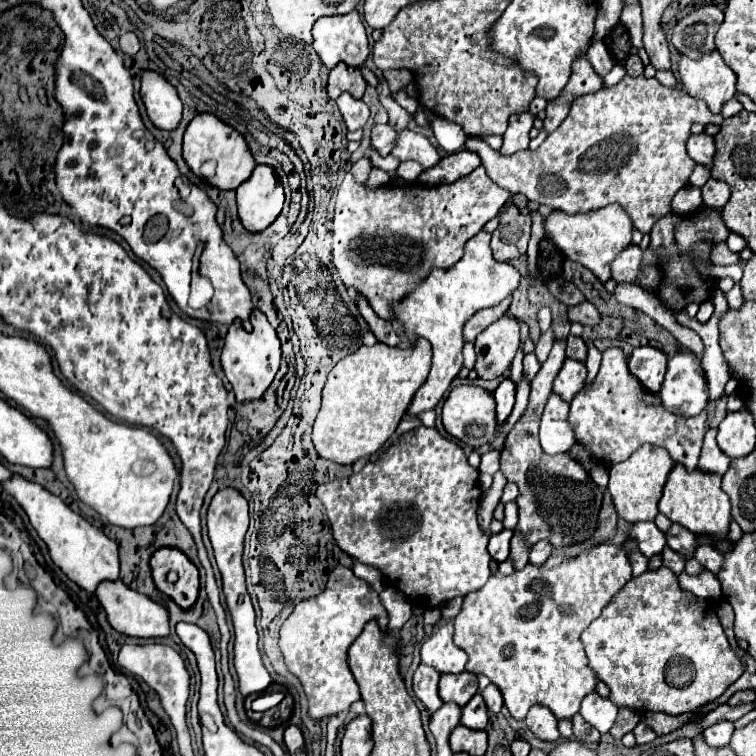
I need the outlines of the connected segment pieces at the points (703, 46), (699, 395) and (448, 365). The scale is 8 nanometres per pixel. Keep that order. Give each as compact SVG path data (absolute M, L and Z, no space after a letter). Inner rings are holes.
M700 5L676 23L676 27L672 29L672 43L678 53L698 59L704 53L716 49L714 35L722 21L724 13L716 5Z
M680 349L670 357L660 397L668 411L684 417L694 417L706 407L708 381L698 355Z
M480 231L464 247L464 257L450 269L432 269L422 285L418 285L396 309L398 321L404 325L408 339L426 337L432 343L432 369L426 383L414 395L408 415L418 417L438 405L452 379L462 369L462 325L476 311L498 305L510 297L520 285L520 271L508 261L496 261L490 251L491 234Z

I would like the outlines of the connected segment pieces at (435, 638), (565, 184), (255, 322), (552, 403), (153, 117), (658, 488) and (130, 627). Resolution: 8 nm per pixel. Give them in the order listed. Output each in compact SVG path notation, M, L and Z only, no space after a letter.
M452 621L444 623L438 631L434 631L420 649L422 663L436 667L440 673L462 673L466 667L466 653L452 643Z
M626 75L620 83L600 89L592 95L580 95L572 101L568 117L562 125L546 137L546 141L536 151L518 151L514 155L502 155L490 149L482 139L468 139L466 149L480 155L482 165L492 181L510 193L522 193L530 201L540 205L550 205L564 213L584 213L590 209L600 209L610 203L618 203L630 217L640 233L650 233L652 225L664 217L670 209L670 201L676 191L680 191L694 169L694 161L686 155L686 139L690 137L692 123L716 123L724 121L722 115L712 115L704 101L696 101L682 87L664 87L656 77L648 79L644 75Z
M252 309L250 323L254 329L248 333L248 331L244 331L242 321L234 321L228 329L226 343L222 349L222 357L224 357L222 369L228 377L228 381L232 383L232 389L236 393L236 401L240 401L240 403L262 397L262 393L268 389L268 385L272 383L274 375L280 369L280 355L282 355L280 339L260 309Z
M556 393L550 395L544 407L540 421L540 445L548 455L566 453L576 443L572 427L568 423L568 409L570 403L556 397Z
M142 69L140 79L142 79L140 95L146 105L150 121L160 129L178 127L182 119L182 103L178 99L176 87L168 83L164 75L152 69Z
M642 445L626 461L610 467L608 491L612 495L618 515L624 521L630 521L630 523L654 521L654 517L658 515L658 501L662 497L662 489L664 489L664 483L666 483L666 477L668 477L672 465L674 465L674 461L670 459L670 455L666 453L664 447Z
M116 579L116 581L102 581L96 587L94 593L96 593L100 605L104 607L106 615L108 615L108 623L118 633L124 633L124 635L130 635L130 637L144 637L144 639L166 637L168 635L168 611L162 605L154 603L150 597L132 591L120 579Z

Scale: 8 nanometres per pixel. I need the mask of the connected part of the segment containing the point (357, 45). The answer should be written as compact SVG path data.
M356 9L346 15L322 17L320 21L316 21L312 35L312 47L328 69L338 65L340 61L358 67L370 53L366 29Z

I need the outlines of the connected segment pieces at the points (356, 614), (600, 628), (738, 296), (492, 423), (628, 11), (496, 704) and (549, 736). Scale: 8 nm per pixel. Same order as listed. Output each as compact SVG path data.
M336 567L330 573L326 589L318 597L298 603L292 615L282 623L278 645L288 671L296 675L304 687L308 697L308 715L312 719L320 721L348 711L350 705L360 699L358 683L354 681L346 661L346 651L362 633L364 625L374 617L380 627L386 629L386 609L382 607L378 593L366 581L358 579L352 569Z
M664 567L632 577L612 603L608 603L604 613L584 629L580 641L590 669L596 671L608 689L612 689L610 701L616 707L628 707L642 713L662 711L680 715L694 711L696 707L718 699L744 671L744 665L728 645L714 607L684 591L678 585L678 577Z
M740 282L736 283L734 287L732 287L732 291L728 291L728 293L726 293L726 297L728 297L728 305L730 305L730 309L740 309L740 307L742 307L744 297L742 295Z
M460 385L460 387L454 387L448 395L448 399L444 401L444 407L442 407L442 423L446 427L446 431L460 439L462 443L466 443L468 447L472 449L478 449L486 443L490 443L490 439L496 435L498 431L498 425L496 425L496 401L492 397L490 391L482 389L482 387L476 387L476 385Z
M624 5L622 9L622 17L620 21L628 27L630 33L630 41L634 45L634 49L642 47L642 15L640 15L640 5Z
M488 685L482 691L482 697L484 697L484 701L486 701L486 705L492 713L500 713L500 709L504 705L504 699L500 697L500 689L496 689L496 685Z
M532 705L524 723L536 733L536 737L544 741L556 741L560 737L556 717L552 717L552 711L544 709L544 705Z

